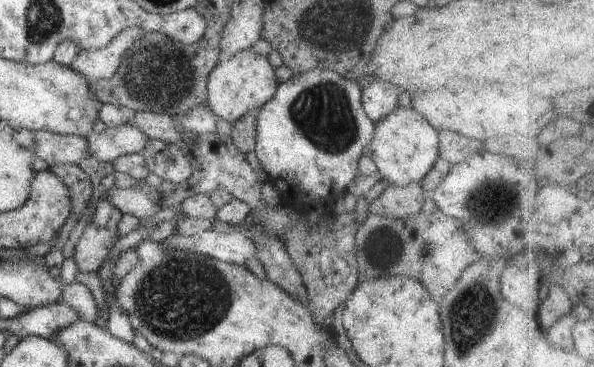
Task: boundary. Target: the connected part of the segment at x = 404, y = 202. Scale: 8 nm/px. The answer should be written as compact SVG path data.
M419 182L398 187L390 185L369 205L369 214L405 219L416 215L426 201L427 193Z

